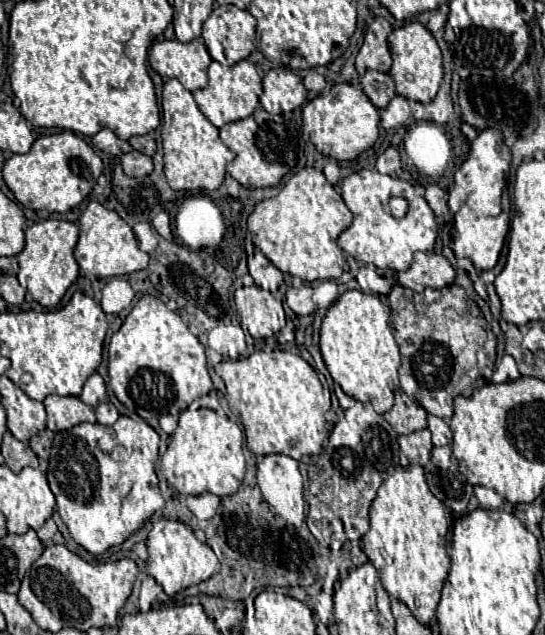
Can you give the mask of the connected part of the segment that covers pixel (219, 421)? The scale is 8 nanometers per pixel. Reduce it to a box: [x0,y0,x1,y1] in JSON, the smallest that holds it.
[161,409,245,497]

